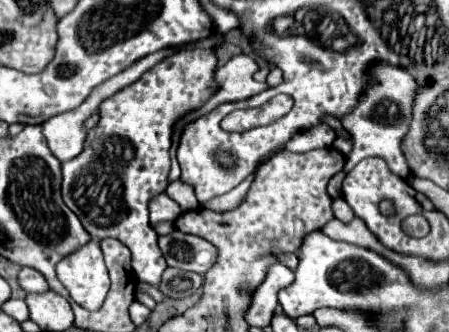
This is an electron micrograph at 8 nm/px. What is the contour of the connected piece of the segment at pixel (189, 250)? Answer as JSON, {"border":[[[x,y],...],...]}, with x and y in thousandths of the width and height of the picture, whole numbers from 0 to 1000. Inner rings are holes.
{"border":[[[385,696],[367,714],[354,714],[354,744],[376,804],[394,804],[408,816],[457,822],[483,786],[483,750],[452,726],[452,714],[416,708],[403,696]]]}

